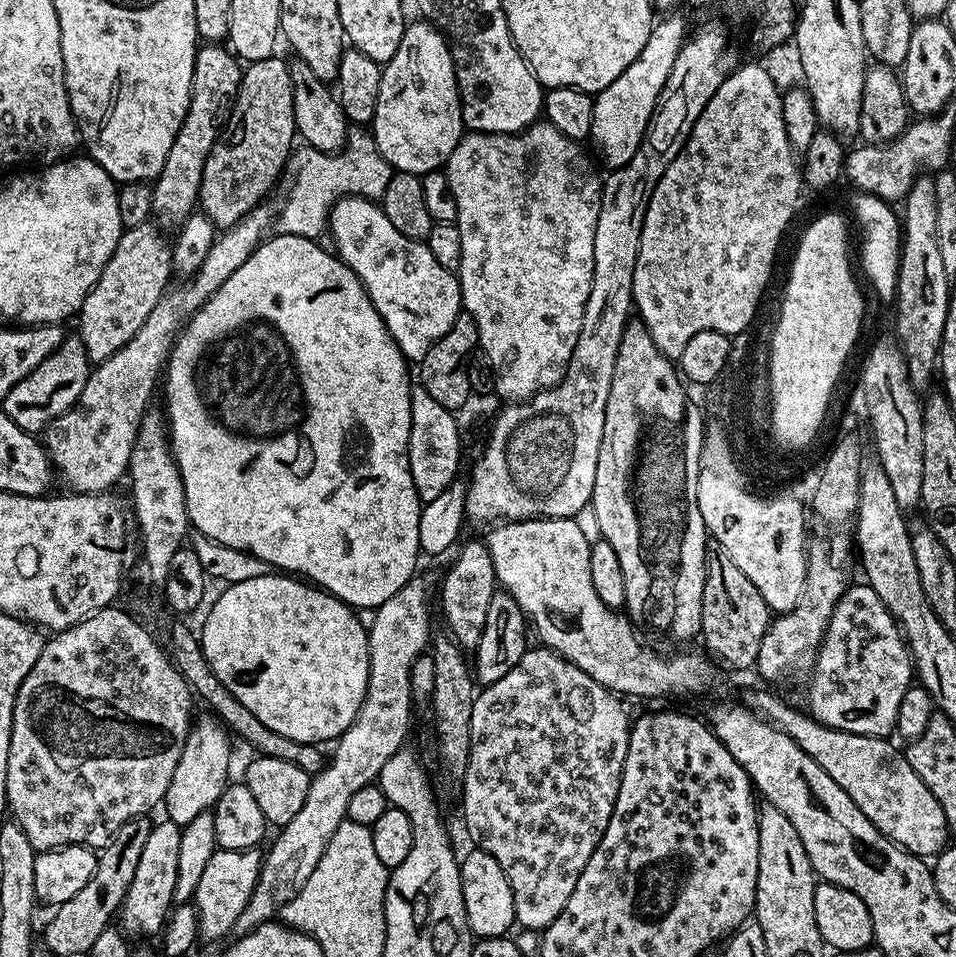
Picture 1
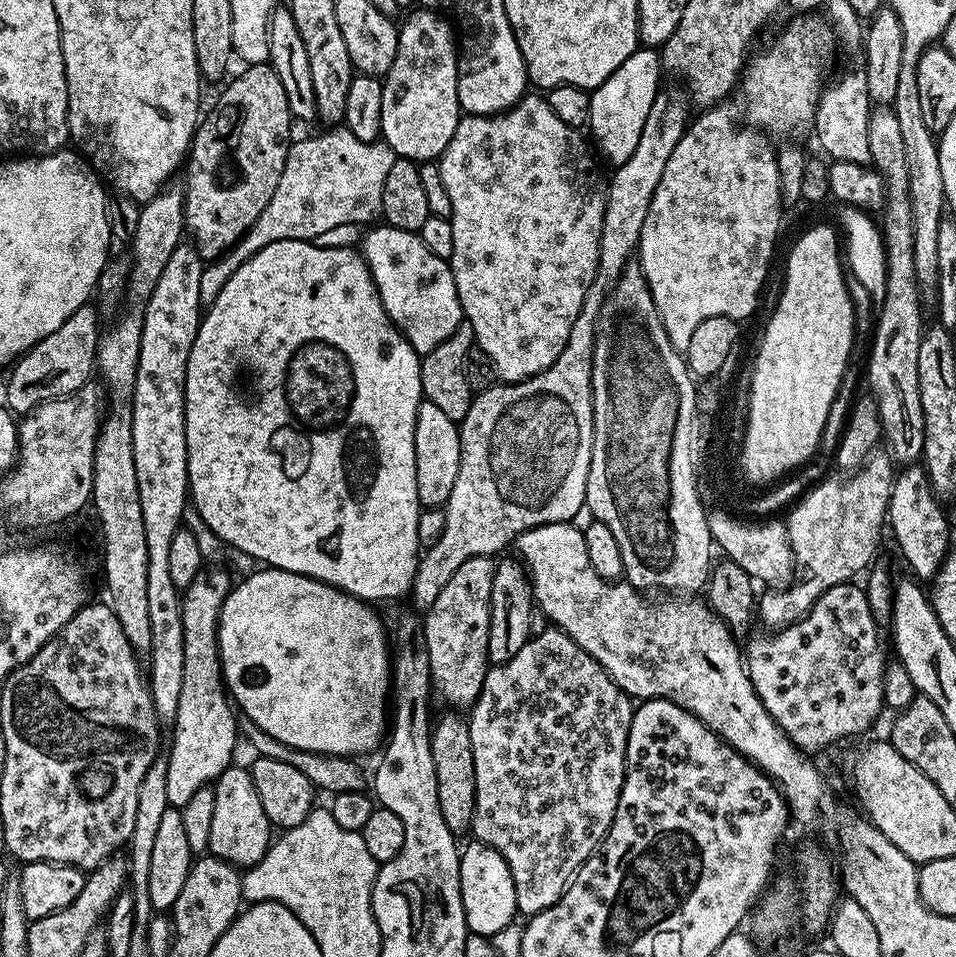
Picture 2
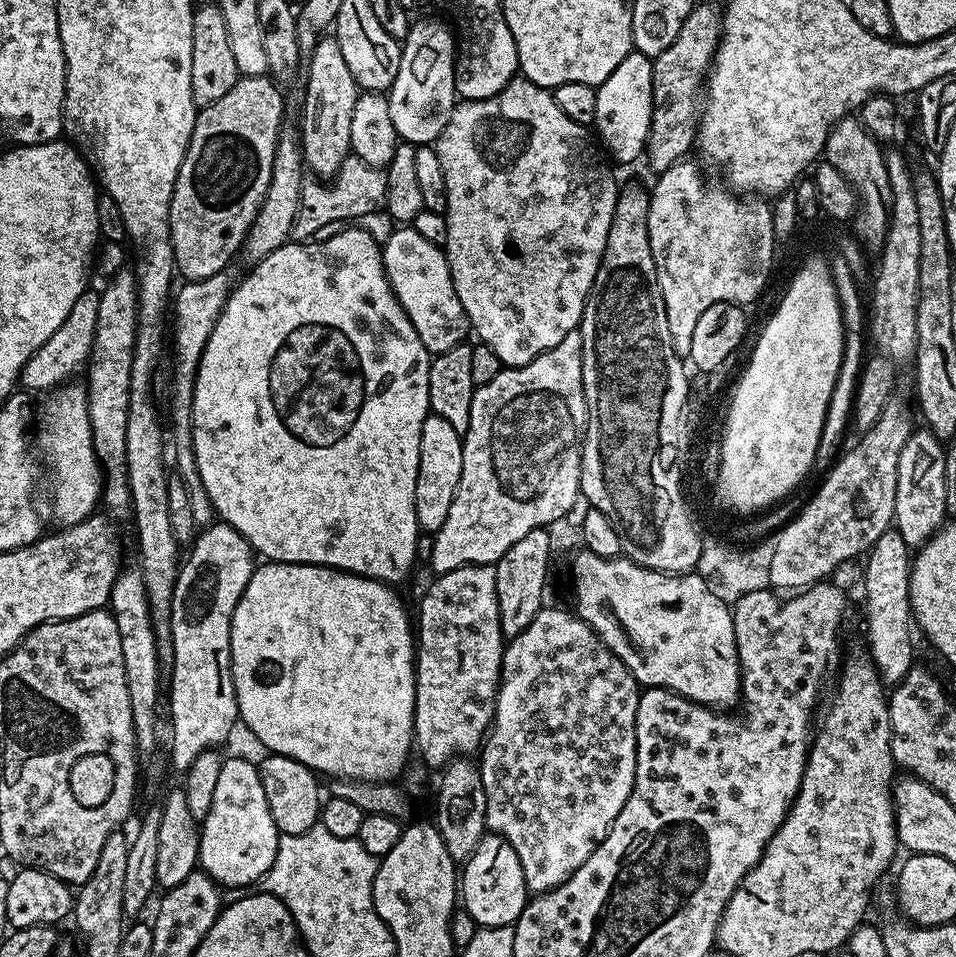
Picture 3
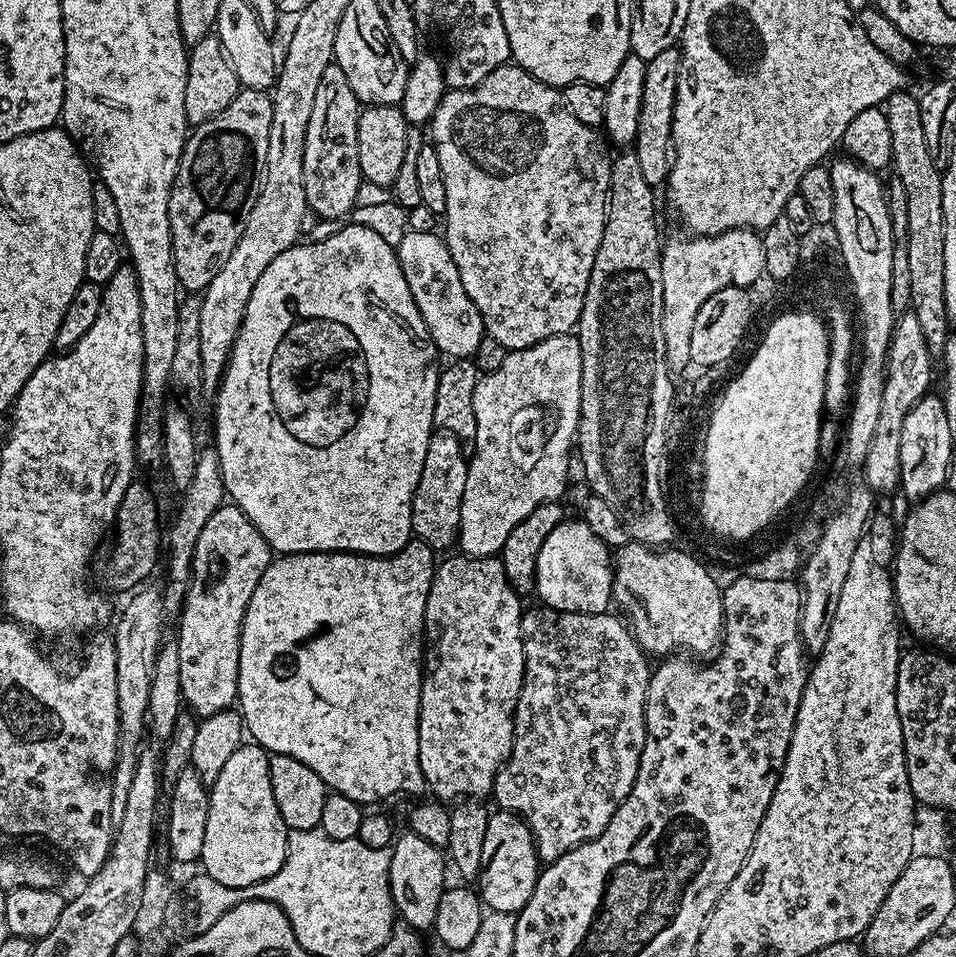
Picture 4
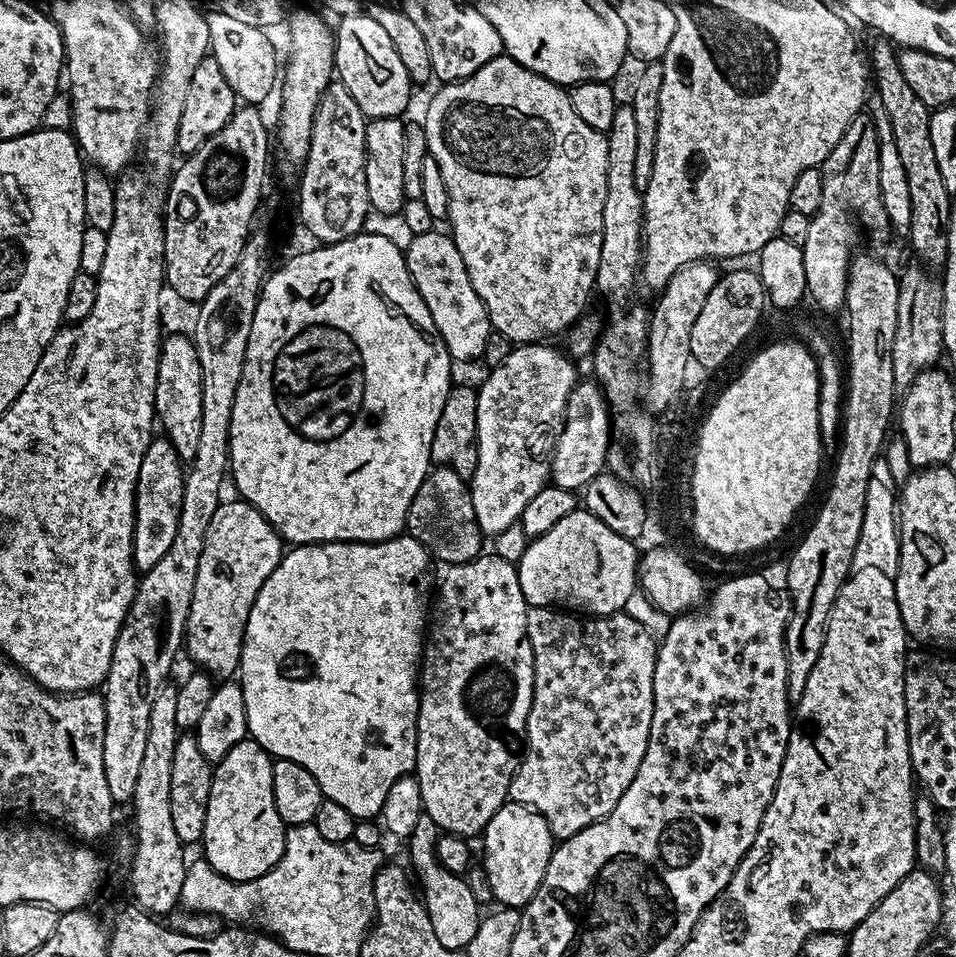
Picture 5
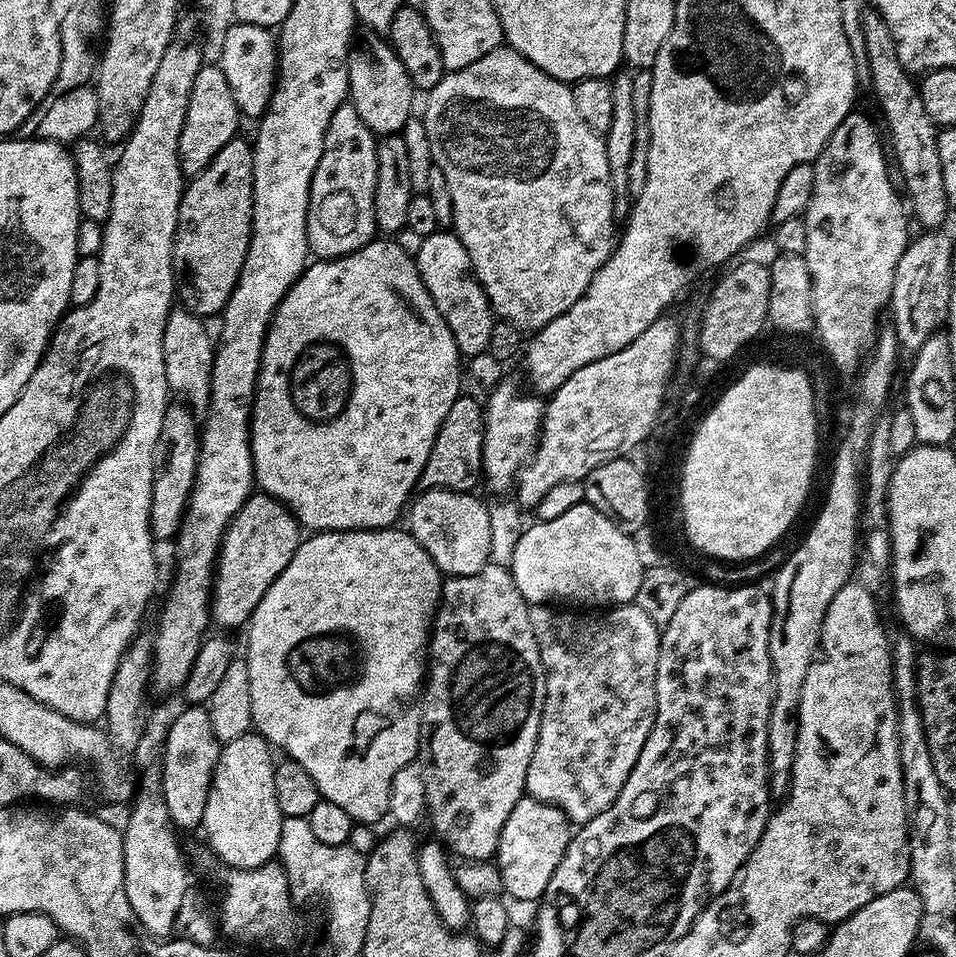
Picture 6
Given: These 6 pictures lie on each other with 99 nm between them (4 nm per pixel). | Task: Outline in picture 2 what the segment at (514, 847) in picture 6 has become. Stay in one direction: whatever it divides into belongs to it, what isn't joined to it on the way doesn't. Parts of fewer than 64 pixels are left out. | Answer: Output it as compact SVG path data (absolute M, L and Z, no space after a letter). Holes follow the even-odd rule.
M472 842L468 849L461 851L460 889L469 933L490 938L517 919L514 878L510 878L510 866L506 866L506 858L498 850Z

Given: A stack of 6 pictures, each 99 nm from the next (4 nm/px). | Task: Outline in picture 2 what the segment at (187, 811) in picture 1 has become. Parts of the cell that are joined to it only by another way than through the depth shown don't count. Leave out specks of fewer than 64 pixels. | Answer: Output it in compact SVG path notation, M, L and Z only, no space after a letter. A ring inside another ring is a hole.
M205 567L190 582L190 586L183 589L181 606L182 642L185 646L185 674L182 679L182 690L178 697L177 716L172 732L172 749L166 752L168 769L166 770L166 798L169 805L182 809L198 790L209 787L233 763L232 755L236 752L238 741L238 716L234 711L233 701L226 691L224 677L220 670L220 647L218 646L218 626L220 625L220 611L224 600L234 587L231 580L220 568Z

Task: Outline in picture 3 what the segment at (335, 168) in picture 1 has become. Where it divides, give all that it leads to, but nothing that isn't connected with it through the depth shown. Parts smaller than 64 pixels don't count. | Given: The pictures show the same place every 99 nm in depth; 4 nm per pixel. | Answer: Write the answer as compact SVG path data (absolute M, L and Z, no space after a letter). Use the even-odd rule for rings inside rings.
M349 154L342 162L338 174L331 180L305 183L300 199L300 213L296 215L291 239L296 242L308 242L333 226L340 226L345 222L363 221L360 220L363 216L370 215L375 208L379 209L384 203L386 194L384 174L385 169L368 166L366 162L362 162L362 158ZM231 267L224 268L218 274L210 274L210 278L201 280L184 280L174 292L174 316L176 312L176 365L172 374L172 428L170 424L170 444L176 447L175 475L186 482L192 490L200 483L198 474L198 458L194 456L194 438L192 437L192 399L194 398L194 382L198 374L198 366L202 362L202 350L206 350L206 342L210 342L210 334L222 314L228 301L228 295L234 287Z

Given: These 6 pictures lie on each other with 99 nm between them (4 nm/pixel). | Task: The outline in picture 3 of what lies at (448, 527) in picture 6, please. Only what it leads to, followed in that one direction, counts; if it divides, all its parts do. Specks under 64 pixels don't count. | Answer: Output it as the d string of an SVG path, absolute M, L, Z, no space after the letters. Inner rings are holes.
M429 414L426 422L422 422L418 482L414 486L414 514L421 533L436 533L450 514L450 502L454 502L458 478L462 478L463 445L462 433L454 430L446 418Z

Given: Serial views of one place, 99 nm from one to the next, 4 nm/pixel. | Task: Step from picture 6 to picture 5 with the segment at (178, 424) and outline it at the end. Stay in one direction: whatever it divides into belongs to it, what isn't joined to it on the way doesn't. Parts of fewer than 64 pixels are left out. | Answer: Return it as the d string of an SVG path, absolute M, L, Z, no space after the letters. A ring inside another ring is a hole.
M153 438L150 446L146 446L146 454L142 454L142 466L138 470L138 482L136 483L136 525L132 539L132 561L136 563L137 573L149 572L174 543L174 534L178 534L178 514L182 514L185 471L185 465L168 439Z

